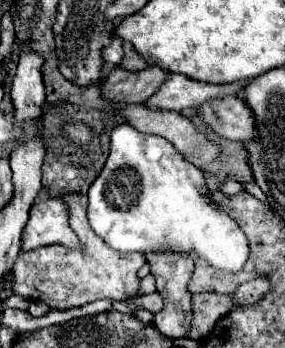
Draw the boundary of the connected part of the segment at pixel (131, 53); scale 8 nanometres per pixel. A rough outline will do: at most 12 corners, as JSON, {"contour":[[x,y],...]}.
{"contour":[[124,43],[124,61],[120,67],[128,71],[142,71],[148,67],[146,59]]}

